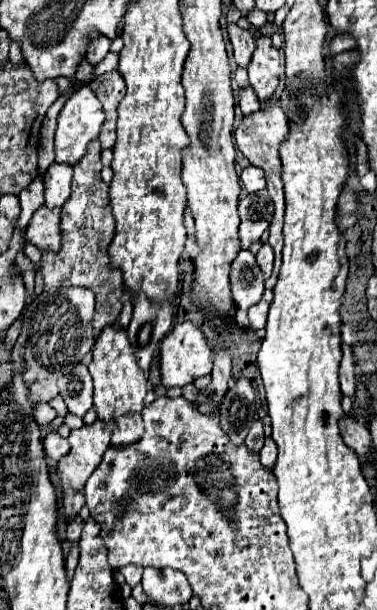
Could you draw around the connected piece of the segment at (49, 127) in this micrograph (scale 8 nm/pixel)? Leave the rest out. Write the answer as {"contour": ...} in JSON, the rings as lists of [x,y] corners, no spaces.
{"contour":[[[69,94],[60,95],[55,104],[49,108],[45,120],[43,120],[43,128],[41,128],[41,148],[39,148],[39,174],[43,174],[55,160],[55,152],[53,152],[53,134],[55,134],[55,122],[57,122],[57,114],[63,108],[63,105],[69,98]]]}

